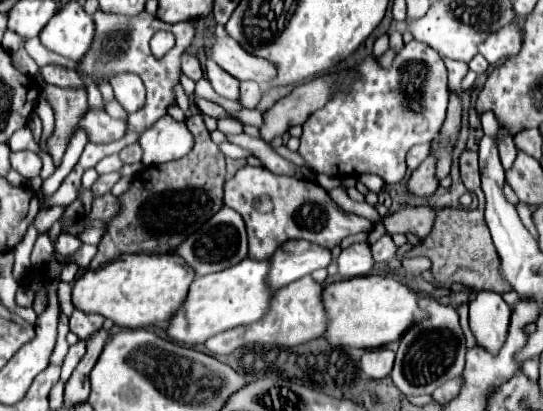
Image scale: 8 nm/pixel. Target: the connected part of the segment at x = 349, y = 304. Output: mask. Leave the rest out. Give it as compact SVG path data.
M359 276L333 282L323 290L323 304L329 316L325 338L333 346L353 346L367 350L397 342L405 330L409 330L409 326L429 318L429 314L421 310L419 300L419 292L385 276Z

